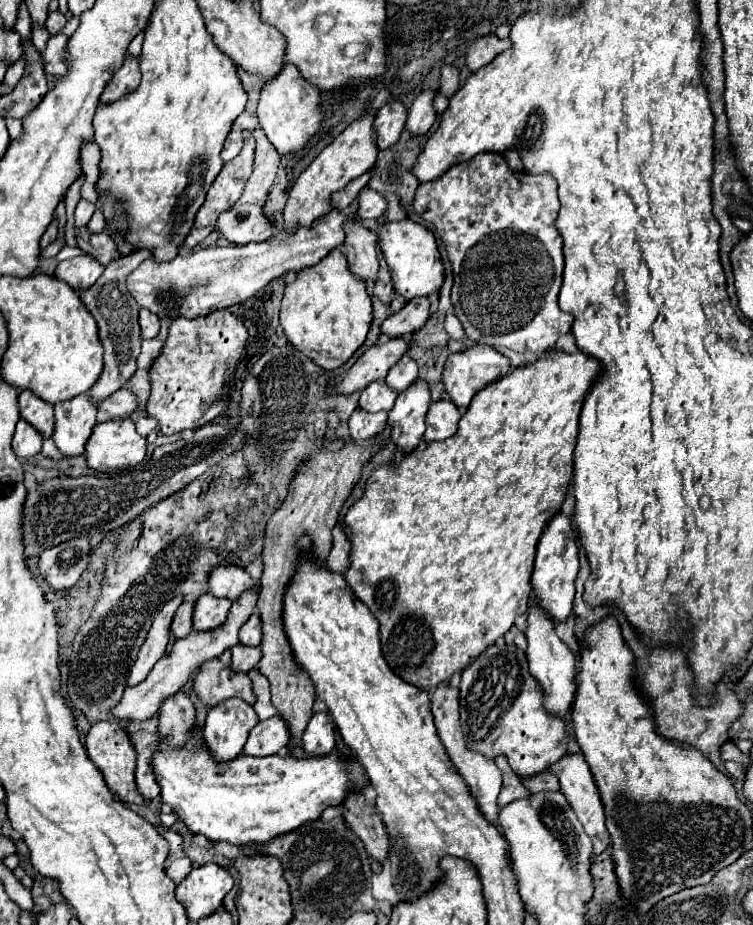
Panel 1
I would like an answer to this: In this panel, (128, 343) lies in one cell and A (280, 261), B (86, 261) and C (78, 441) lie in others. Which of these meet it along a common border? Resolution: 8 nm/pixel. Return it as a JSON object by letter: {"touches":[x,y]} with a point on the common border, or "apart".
{"A":{"touches":[126,285]},"B":{"touches":[94,283]},"C":{"touches":[90,400]}}

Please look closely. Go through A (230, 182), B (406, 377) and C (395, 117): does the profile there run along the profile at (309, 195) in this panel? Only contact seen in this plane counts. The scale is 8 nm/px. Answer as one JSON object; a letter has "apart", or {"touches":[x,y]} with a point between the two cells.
{"A":"apart","B":"apart","C":{"touches":[374,134]}}

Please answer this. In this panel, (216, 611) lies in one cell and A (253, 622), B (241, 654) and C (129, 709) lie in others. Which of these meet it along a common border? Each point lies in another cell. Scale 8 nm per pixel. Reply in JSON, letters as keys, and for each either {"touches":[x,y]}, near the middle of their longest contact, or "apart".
{"A":"apart","B":"apart","C":{"touches":[216,627]}}

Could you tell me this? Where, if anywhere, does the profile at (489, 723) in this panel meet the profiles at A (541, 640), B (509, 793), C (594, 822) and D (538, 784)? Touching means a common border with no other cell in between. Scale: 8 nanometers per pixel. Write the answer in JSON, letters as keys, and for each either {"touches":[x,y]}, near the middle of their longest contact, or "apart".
{"A":{"touches":[542,690]},"B":{"touches":[509,765]},"C":{"touches":[557,761]},"D":{"touches":[535,775]}}

